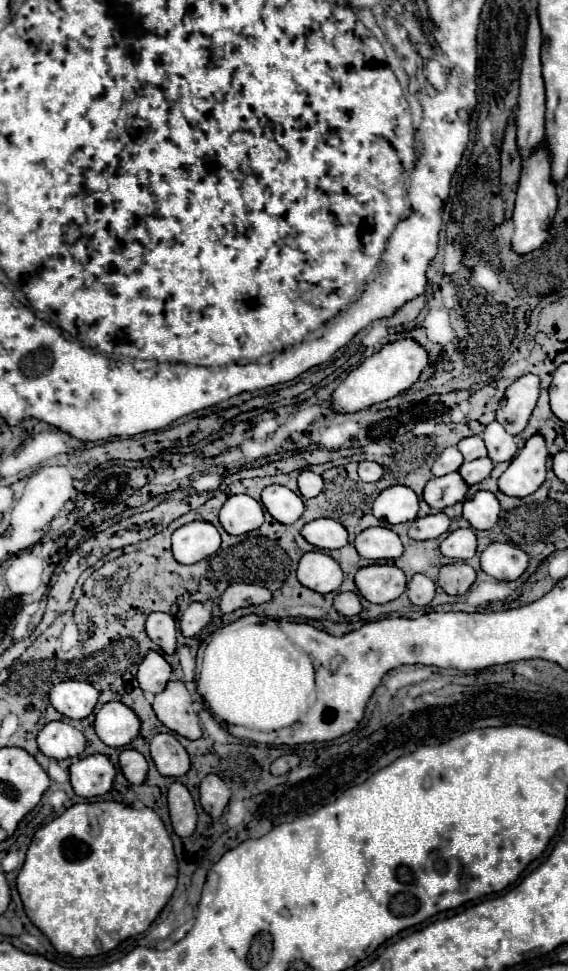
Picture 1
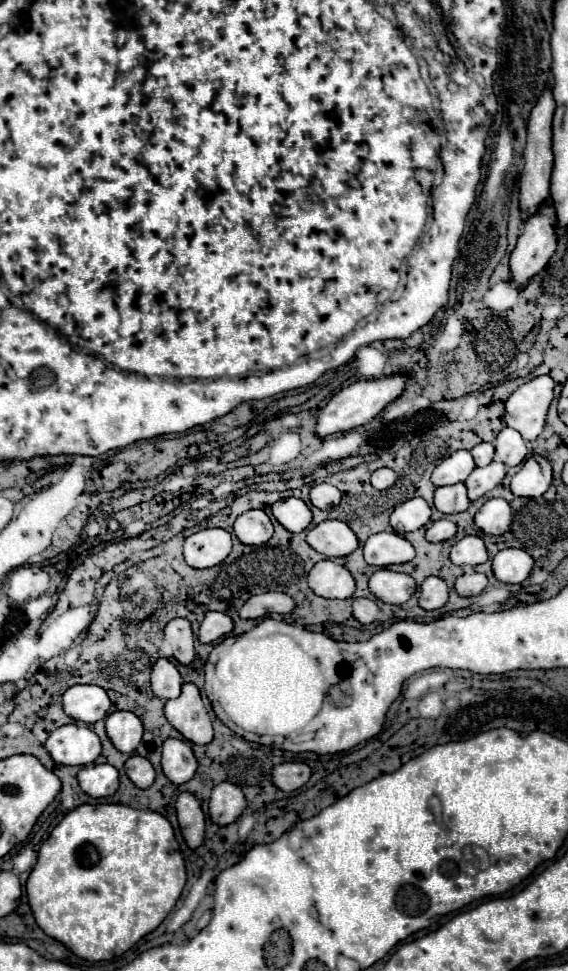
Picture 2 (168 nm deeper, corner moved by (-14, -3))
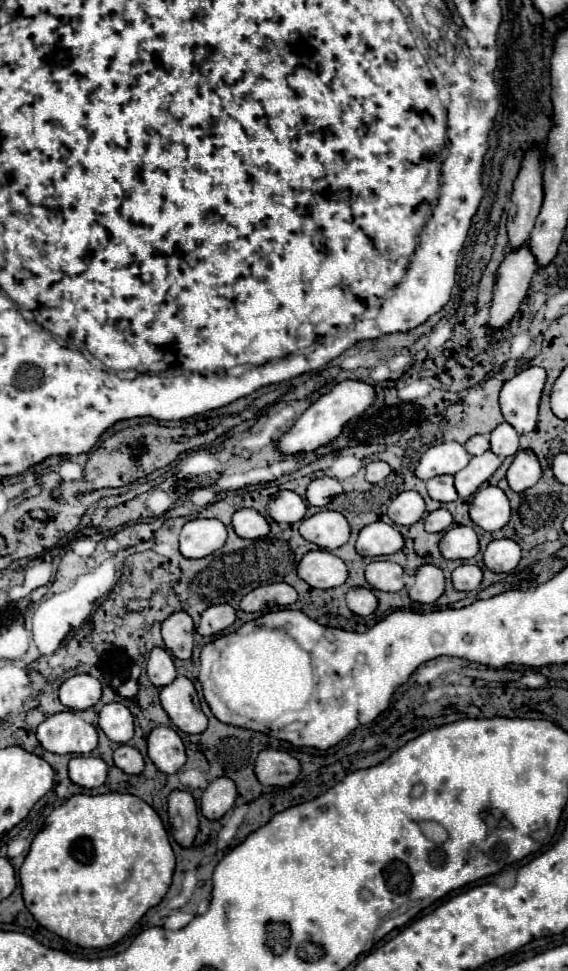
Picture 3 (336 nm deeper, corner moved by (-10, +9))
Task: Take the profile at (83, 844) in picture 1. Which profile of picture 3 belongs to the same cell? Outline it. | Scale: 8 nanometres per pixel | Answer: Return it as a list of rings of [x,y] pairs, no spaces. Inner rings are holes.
[[[72,795],[46,817],[46,825],[34,837],[20,867],[20,883],[26,909],[58,937],[80,947],[108,947],[122,939],[142,915],[166,895],[174,873],[174,851],[158,813],[140,797]]]

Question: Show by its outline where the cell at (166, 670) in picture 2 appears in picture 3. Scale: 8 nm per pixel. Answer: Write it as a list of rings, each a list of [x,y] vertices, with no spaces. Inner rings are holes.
[[[158,647],[150,651],[146,673],[154,687],[166,687],[176,679],[176,667],[172,663],[172,657]]]

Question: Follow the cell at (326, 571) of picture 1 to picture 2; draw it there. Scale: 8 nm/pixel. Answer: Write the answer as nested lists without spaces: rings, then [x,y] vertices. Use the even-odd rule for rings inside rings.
[[[332,559],[318,561],[310,569],[308,585],[316,595],[328,599],[348,599],[354,595],[356,589],[352,573],[346,567],[334,563]]]

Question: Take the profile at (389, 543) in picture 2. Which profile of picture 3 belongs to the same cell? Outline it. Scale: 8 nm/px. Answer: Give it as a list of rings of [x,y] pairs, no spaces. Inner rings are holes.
[[[382,521],[366,525],[356,541],[356,551],[362,557],[382,557],[382,555],[392,555],[404,547],[402,535],[392,527]]]

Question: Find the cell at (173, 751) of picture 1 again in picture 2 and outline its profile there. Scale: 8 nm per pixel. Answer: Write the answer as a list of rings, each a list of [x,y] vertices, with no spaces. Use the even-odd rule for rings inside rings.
[[[166,739],[162,751],[162,769],[164,775],[176,785],[190,781],[198,769],[190,743],[182,739]]]

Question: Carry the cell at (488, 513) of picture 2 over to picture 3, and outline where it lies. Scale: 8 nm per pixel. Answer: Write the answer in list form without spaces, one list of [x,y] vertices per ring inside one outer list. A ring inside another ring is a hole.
[[[482,487],[470,503],[470,519],[484,531],[498,531],[510,521],[510,501],[500,487]]]

